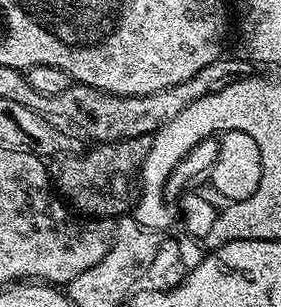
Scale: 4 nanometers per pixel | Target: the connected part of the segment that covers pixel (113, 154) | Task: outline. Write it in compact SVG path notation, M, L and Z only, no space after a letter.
M148 137L119 139L93 144L86 154L54 157L48 163L49 180L58 195L82 215L110 220L128 215L135 205L135 187L143 160L147 160L149 144Z

